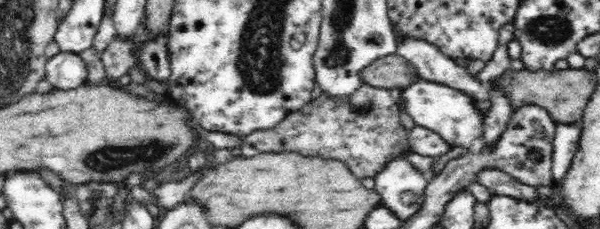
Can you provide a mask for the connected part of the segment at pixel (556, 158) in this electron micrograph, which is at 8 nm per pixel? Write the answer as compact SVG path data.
M557 123L552 141L551 177L554 183L561 183L566 172L572 166L574 155L578 150L579 123Z

